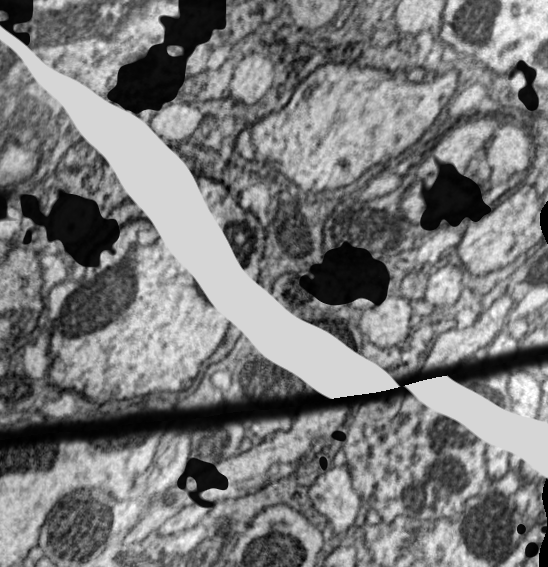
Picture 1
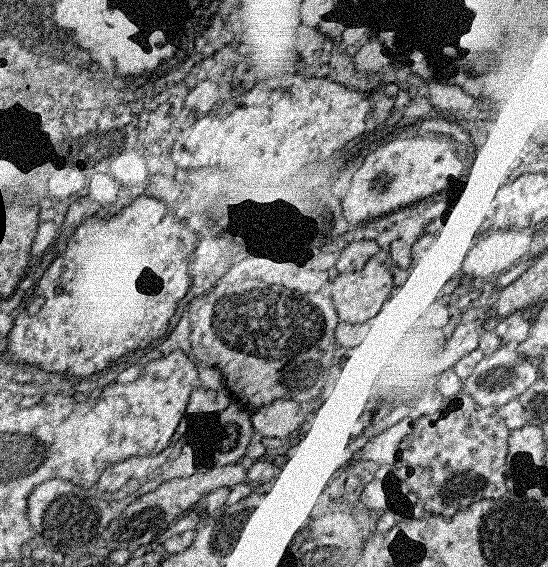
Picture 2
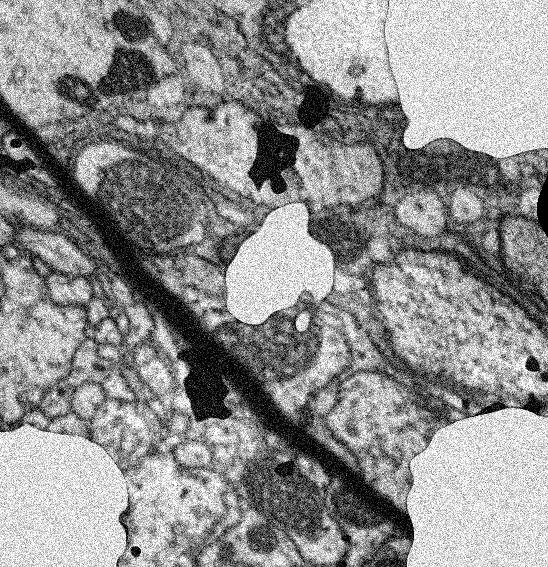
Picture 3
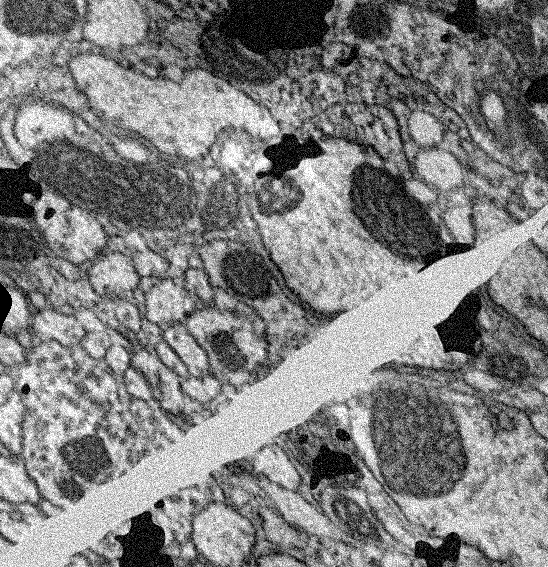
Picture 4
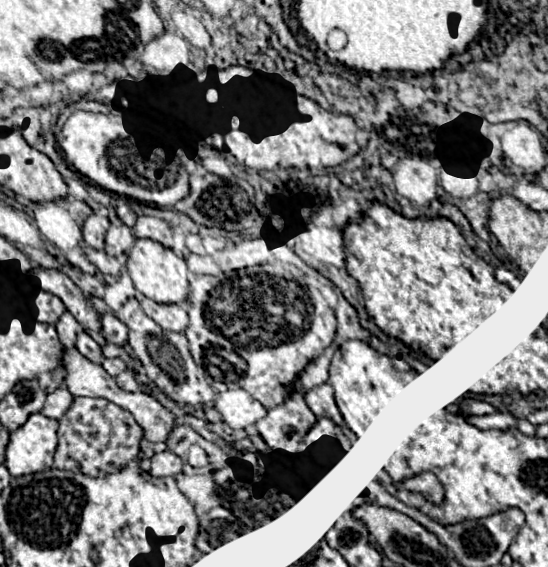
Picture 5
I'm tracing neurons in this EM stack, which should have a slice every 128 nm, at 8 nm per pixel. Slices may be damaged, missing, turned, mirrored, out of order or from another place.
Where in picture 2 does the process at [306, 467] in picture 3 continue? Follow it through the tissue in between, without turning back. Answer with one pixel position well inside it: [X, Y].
[214, 501]

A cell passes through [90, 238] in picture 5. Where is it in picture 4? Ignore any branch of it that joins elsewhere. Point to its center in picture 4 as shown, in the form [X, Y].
[113, 274]

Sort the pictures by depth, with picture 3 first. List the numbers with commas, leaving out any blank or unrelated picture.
3, 5, 2, 1, 4

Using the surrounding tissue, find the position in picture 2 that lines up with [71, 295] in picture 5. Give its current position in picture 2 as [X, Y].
[484, 311]

